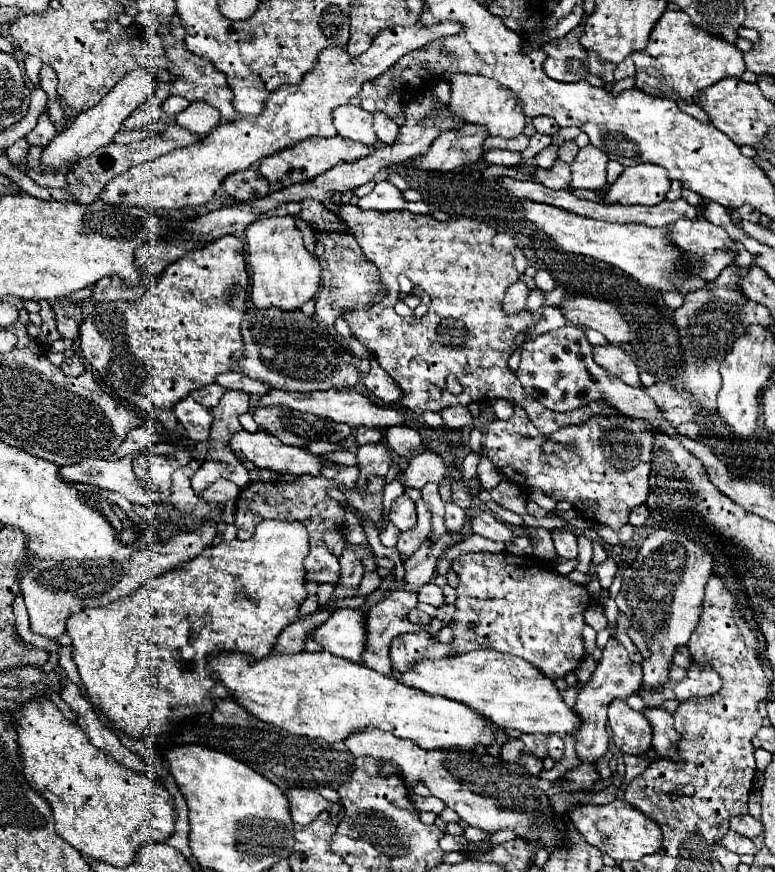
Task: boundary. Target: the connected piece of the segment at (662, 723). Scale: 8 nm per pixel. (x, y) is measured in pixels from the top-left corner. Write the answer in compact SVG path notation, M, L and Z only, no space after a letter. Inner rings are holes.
M646 707L644 717L652 725L654 731L654 749L662 757L676 757L678 755L678 741L680 735L674 731L674 719L664 707Z

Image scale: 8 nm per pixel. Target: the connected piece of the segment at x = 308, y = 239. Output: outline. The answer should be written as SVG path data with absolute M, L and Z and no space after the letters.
M296 217L296 223L304 227L304 245L314 253L314 241L316 241L316 239L314 239L314 235L316 235L316 233L314 233L312 225L308 225L306 221L300 221L300 217Z

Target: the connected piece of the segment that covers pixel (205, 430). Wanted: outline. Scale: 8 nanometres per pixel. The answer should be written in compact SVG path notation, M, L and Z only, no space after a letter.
M186 397L174 407L174 415L182 423L182 427L188 431L190 439L194 439L194 441L208 440L213 417L206 407L196 403L192 397Z

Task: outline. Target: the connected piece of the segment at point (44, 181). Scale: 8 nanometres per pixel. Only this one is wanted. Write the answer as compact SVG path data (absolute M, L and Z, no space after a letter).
M28 169L28 173L30 173L28 177L42 187L52 187L56 189L66 188L66 173L63 171L40 174L36 173L36 171L32 171L32 169Z

